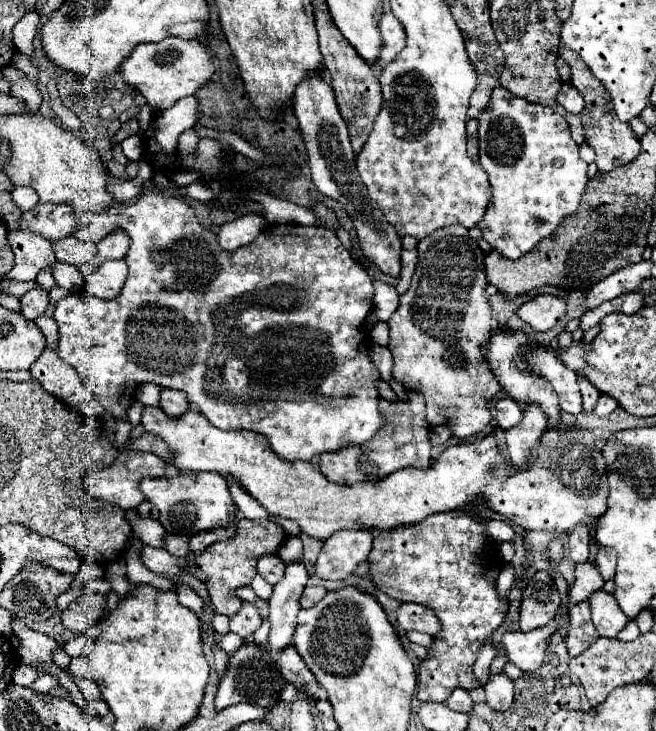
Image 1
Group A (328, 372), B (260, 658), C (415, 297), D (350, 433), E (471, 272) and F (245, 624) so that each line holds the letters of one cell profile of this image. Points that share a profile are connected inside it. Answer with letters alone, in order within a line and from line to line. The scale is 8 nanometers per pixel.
A D
B
C E
F

